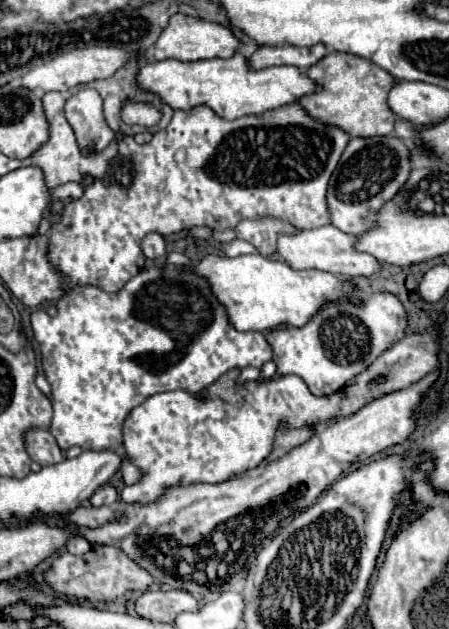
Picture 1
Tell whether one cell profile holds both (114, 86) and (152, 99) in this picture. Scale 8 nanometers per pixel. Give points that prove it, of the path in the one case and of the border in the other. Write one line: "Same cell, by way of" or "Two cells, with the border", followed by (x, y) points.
Same cell, by way of (128, 89)

